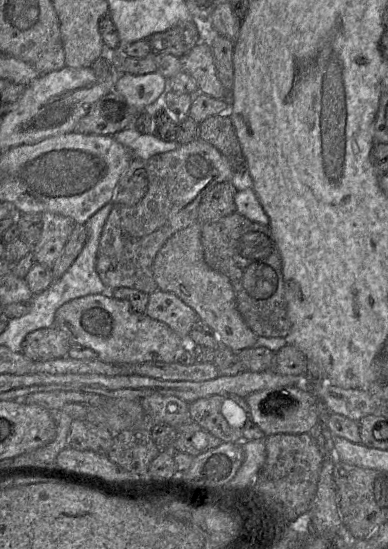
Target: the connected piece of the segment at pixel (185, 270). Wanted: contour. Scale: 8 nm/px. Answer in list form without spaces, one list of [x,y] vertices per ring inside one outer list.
[[[199,222],[176,232],[168,239],[156,255],[153,273],[158,290],[175,294],[191,307],[199,320],[214,330],[221,346],[234,352],[255,346],[258,335],[246,325],[238,311],[229,279],[205,261]]]

